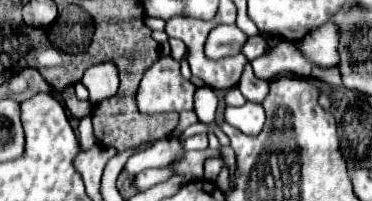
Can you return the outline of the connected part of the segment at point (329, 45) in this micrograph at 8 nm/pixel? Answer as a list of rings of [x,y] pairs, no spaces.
[[[332,23],[322,25],[300,41],[300,51],[320,67],[338,67],[338,39],[338,27],[334,27]]]

